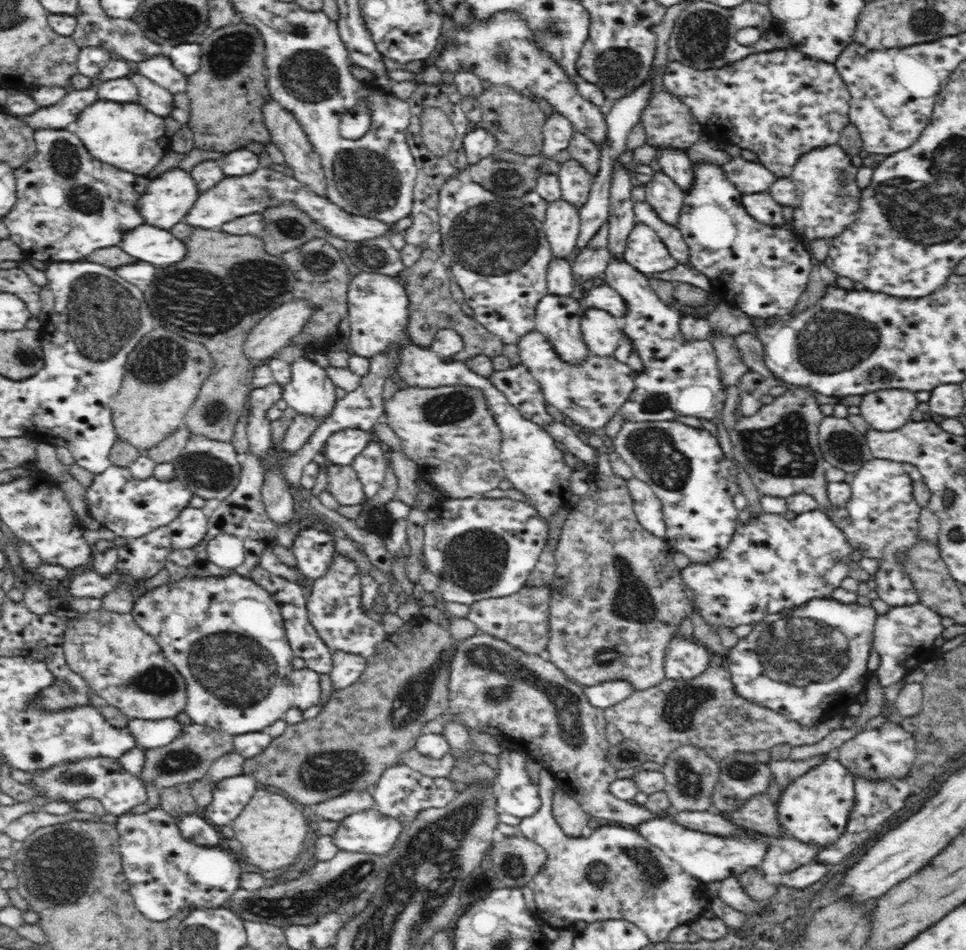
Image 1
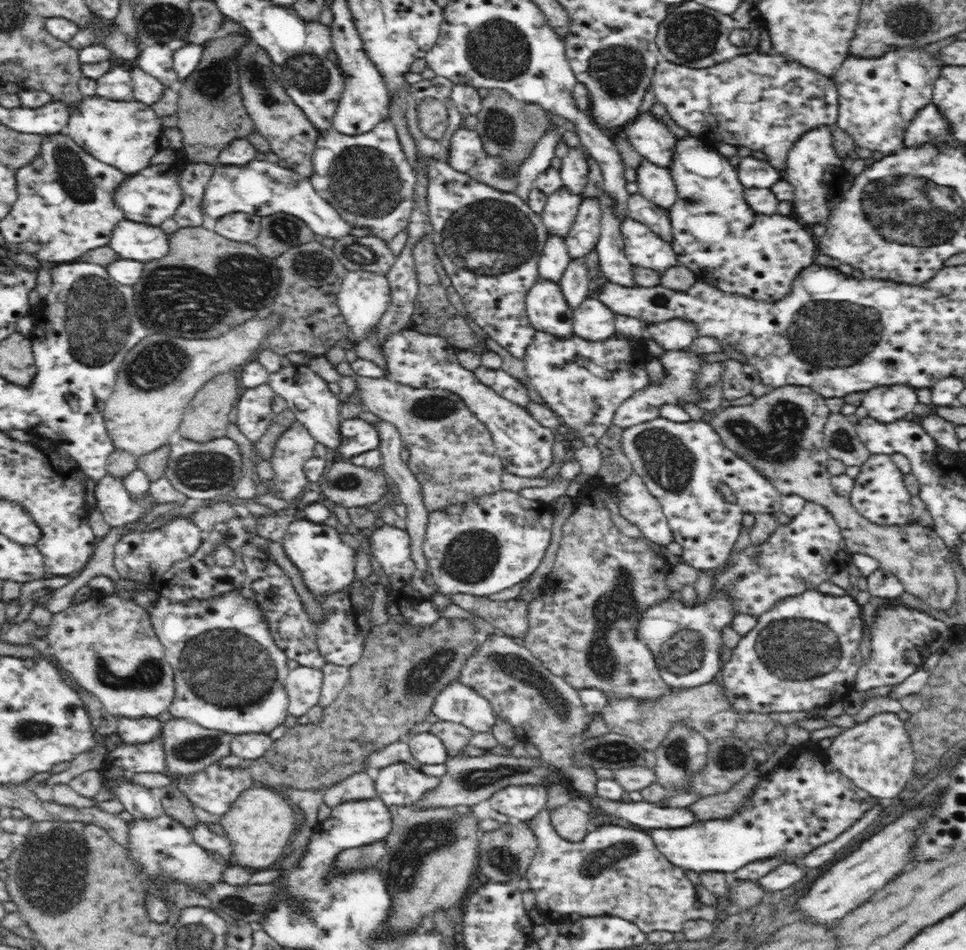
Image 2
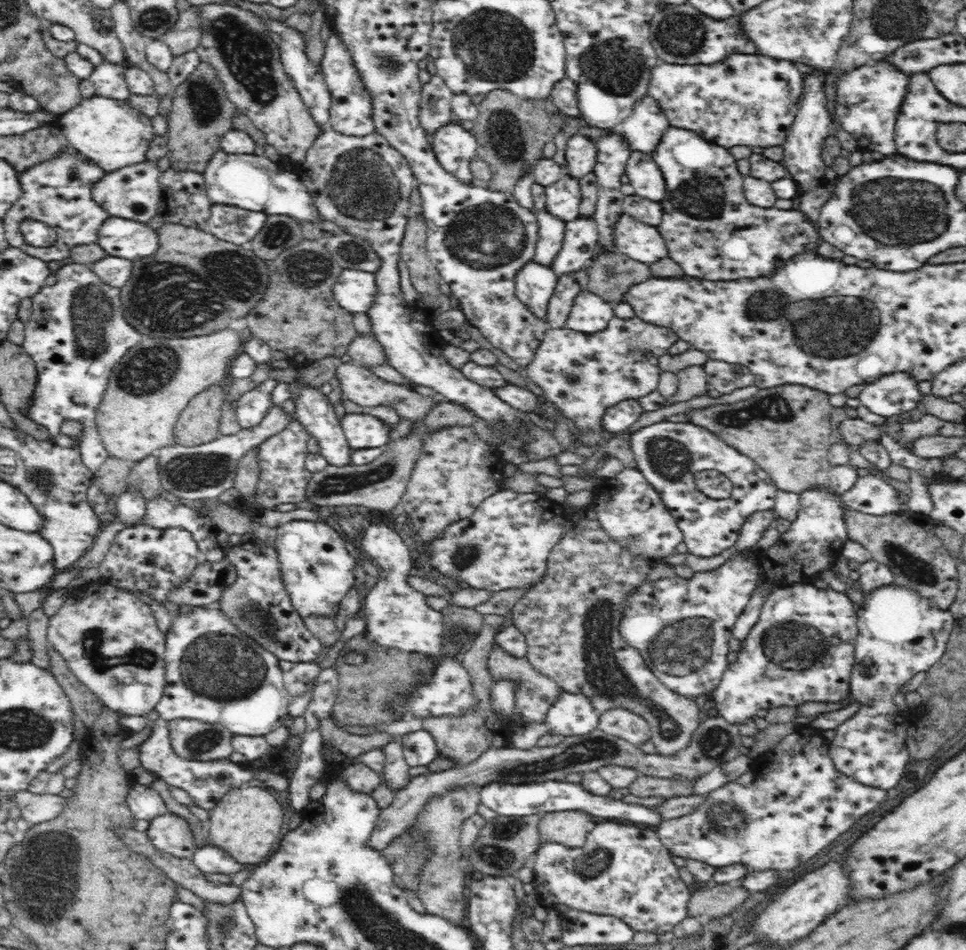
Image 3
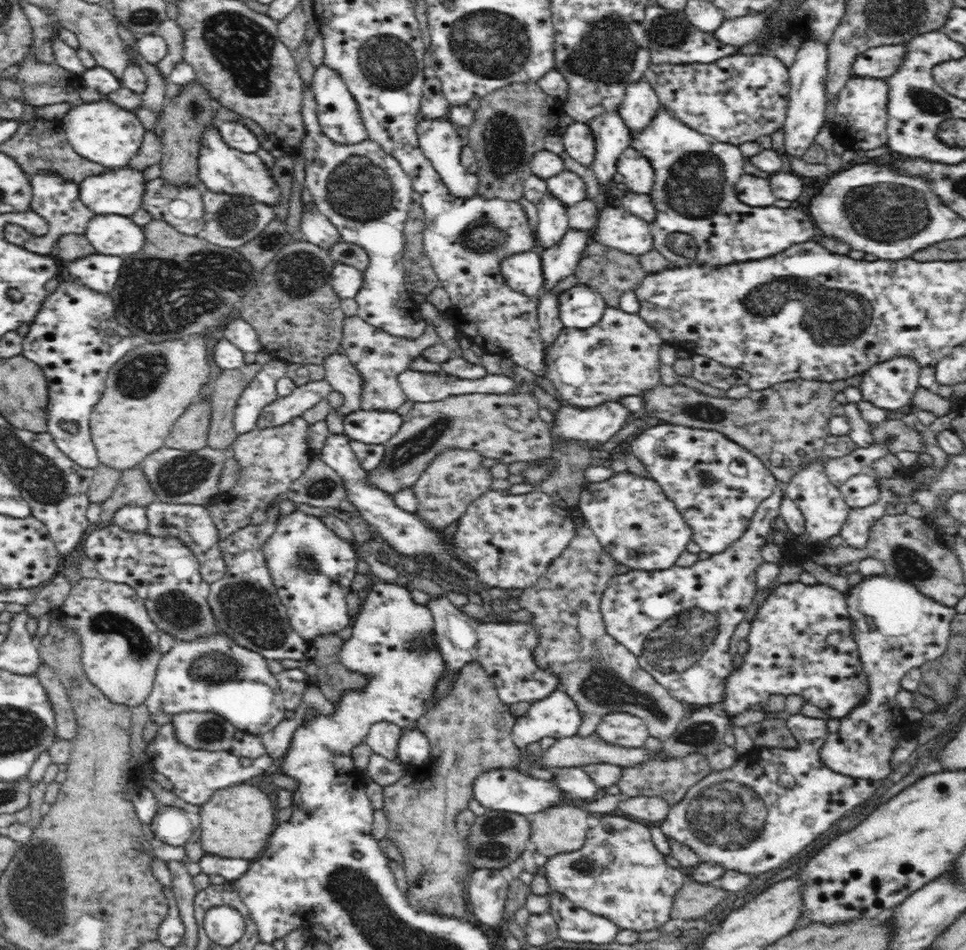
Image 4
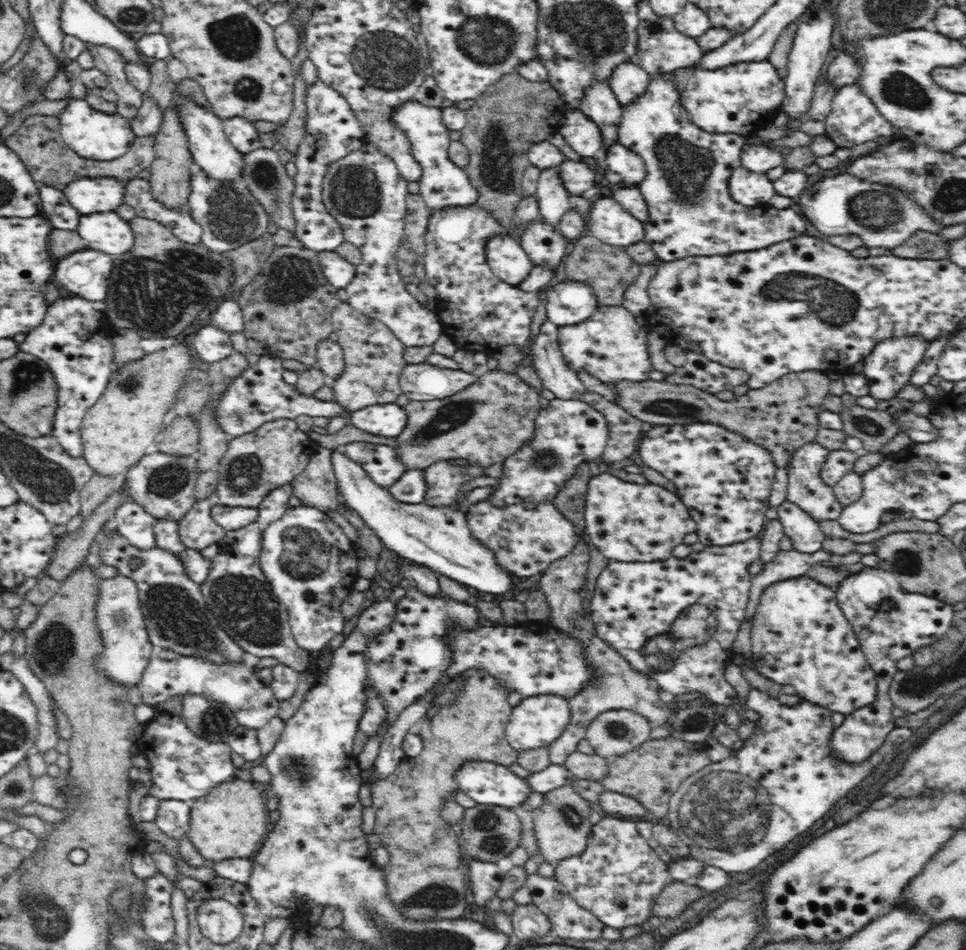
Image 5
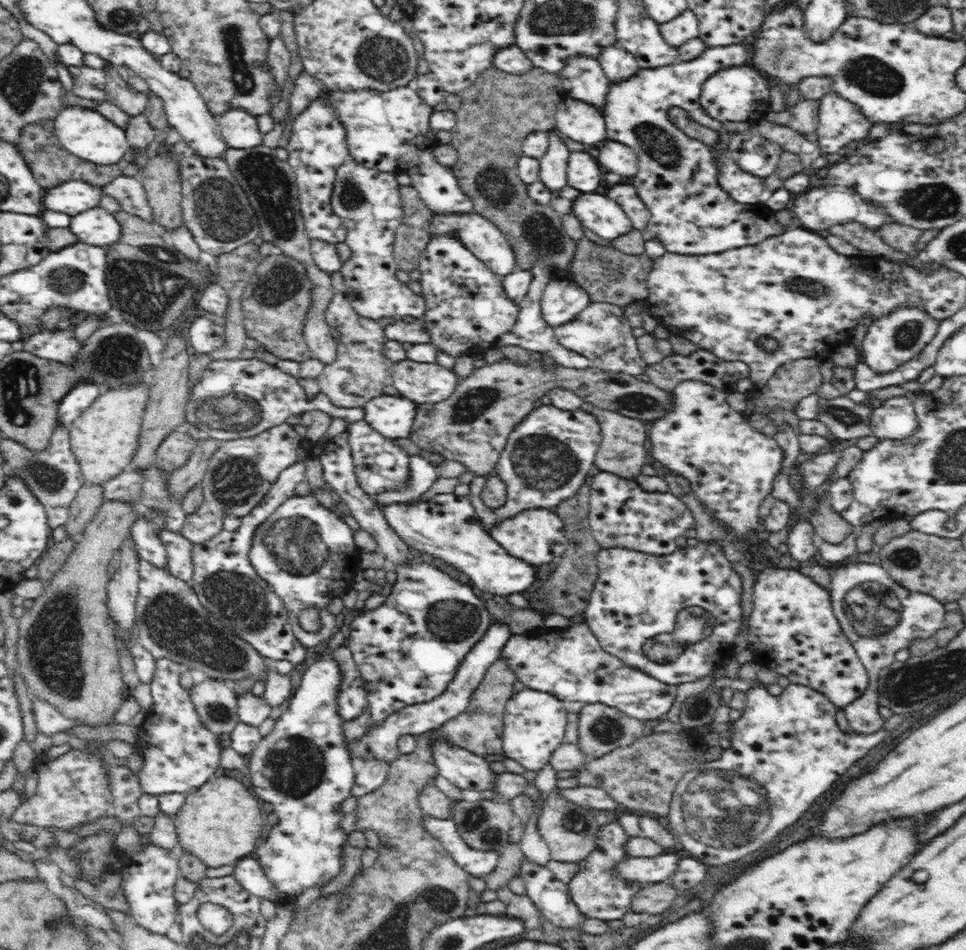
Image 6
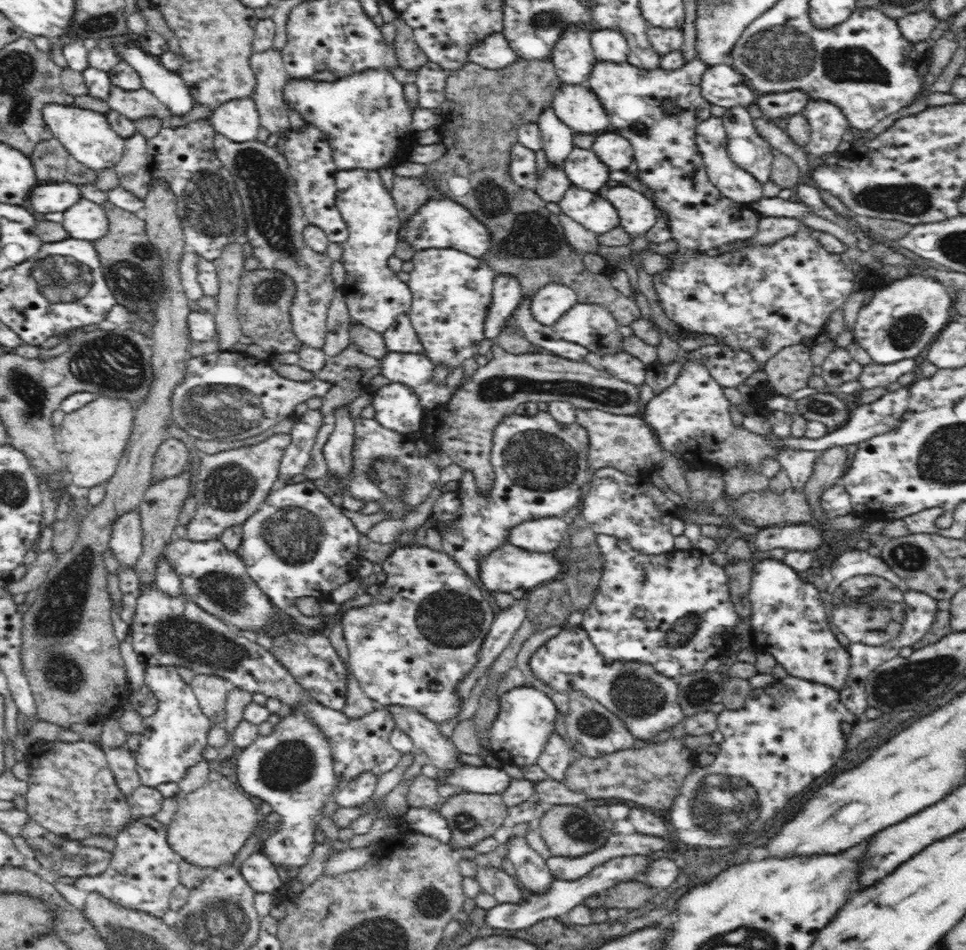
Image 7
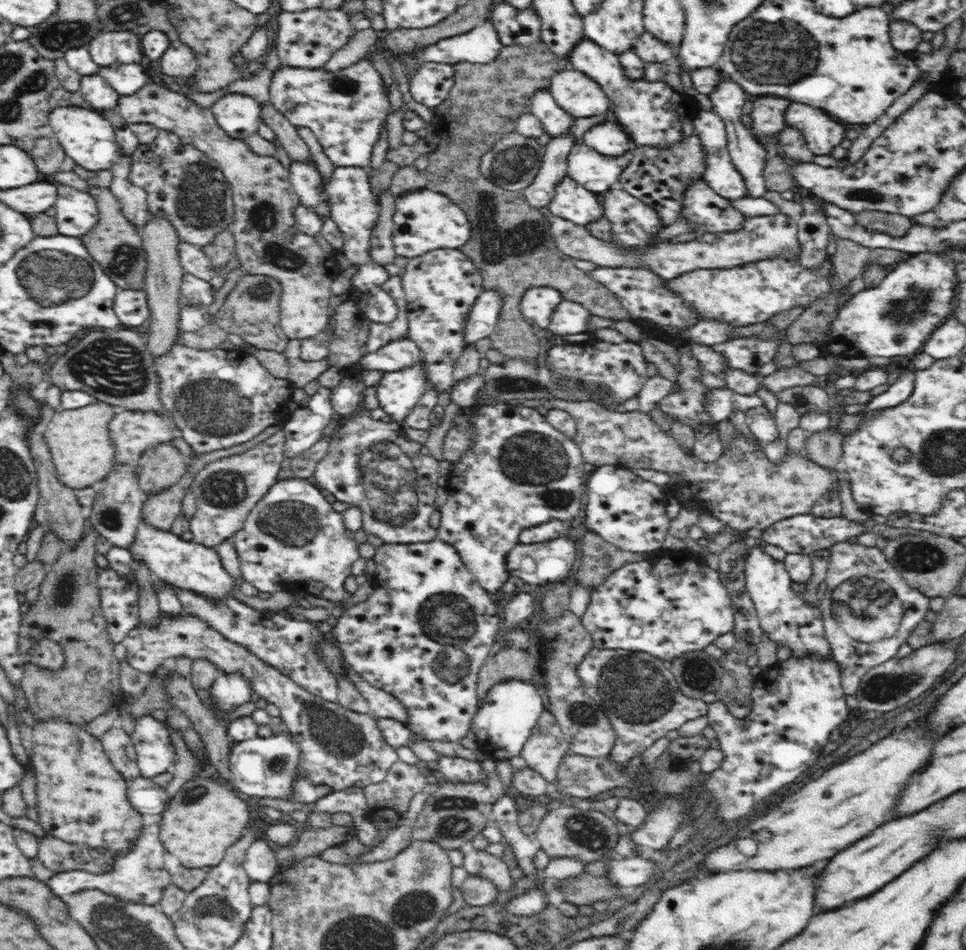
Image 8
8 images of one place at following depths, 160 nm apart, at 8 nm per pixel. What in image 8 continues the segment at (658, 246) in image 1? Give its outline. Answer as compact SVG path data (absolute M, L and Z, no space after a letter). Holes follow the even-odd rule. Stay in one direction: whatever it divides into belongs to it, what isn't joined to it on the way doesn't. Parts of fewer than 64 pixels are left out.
M566 174L556 186L554 197L547 205L552 216L585 226L604 217L600 196L585 190Z

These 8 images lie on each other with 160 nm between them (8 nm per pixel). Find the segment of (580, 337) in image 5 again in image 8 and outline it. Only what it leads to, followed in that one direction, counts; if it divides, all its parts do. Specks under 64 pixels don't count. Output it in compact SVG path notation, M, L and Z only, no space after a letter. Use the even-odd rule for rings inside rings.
M563 300L550 317L547 329L556 335L590 332L586 326L589 315L589 311L580 304Z

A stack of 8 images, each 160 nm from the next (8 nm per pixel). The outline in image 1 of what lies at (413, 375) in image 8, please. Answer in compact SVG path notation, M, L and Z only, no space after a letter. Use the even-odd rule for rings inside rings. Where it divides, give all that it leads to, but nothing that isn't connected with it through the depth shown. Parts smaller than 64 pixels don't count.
M359 428L337 430L326 442L322 452L329 464L346 466L372 442L372 432Z

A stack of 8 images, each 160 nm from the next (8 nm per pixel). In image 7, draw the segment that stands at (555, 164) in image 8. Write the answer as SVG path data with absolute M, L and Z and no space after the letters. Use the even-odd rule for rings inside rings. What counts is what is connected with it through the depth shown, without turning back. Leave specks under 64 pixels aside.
M547 160L547 168L538 173L538 180L535 183L535 194L546 203L558 203L563 195L570 189L571 181L566 175L563 167L552 165Z

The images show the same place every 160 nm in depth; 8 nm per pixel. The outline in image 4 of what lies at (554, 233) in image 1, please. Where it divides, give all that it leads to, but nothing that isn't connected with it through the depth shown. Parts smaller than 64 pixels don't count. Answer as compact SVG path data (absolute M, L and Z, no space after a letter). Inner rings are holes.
M564 170L546 180L548 191L566 208L586 199L586 186L578 174Z

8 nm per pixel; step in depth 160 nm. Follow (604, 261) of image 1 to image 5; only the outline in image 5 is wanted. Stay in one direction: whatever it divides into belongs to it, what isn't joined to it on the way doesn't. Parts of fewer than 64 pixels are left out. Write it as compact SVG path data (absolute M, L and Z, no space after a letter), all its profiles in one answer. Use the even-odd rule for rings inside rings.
M550 321L541 325L531 347L529 363L542 380L542 386L550 390L556 399L580 399L587 388L564 360L558 330L559 326Z

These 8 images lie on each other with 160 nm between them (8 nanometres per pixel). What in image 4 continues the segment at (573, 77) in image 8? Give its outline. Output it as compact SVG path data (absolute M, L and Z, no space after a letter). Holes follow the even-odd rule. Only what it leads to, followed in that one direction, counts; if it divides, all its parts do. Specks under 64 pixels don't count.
M574 121L561 134L567 154L586 167L594 163L595 138L587 123Z

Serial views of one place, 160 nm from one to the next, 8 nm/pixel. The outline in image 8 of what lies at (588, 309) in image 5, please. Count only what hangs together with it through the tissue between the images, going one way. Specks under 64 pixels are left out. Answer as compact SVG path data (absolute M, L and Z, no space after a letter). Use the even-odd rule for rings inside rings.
M538 286L525 292L521 299L521 313L530 327L547 328L554 310L563 302L561 292L552 287Z

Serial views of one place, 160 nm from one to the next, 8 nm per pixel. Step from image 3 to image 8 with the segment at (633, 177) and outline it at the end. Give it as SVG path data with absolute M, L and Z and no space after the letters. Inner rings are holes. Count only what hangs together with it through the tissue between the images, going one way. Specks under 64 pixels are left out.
M612 118L592 125L582 137L582 143L606 157L621 157L626 150L633 150L635 142L630 140L622 126Z

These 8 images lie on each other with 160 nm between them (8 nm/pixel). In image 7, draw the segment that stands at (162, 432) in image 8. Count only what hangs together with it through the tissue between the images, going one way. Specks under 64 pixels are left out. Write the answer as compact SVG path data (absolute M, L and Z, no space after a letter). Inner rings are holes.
M139 509L117 517L110 534L109 548L116 555L120 565L132 568L141 556L143 530Z

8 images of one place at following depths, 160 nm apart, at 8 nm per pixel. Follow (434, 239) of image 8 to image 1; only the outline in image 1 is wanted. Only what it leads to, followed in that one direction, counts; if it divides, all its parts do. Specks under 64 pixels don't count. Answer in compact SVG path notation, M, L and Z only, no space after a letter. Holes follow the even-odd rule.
M549 292L546 297L538 302L537 309L534 310L535 330L550 341L555 352L567 364L581 364L588 356L589 348L586 346L581 333L581 318L584 309L583 304L571 296L562 297Z

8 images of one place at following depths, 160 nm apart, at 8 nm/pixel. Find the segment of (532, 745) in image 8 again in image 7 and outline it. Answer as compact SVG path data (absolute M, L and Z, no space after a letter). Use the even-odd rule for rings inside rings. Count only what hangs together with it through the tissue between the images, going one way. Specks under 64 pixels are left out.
M554 731L552 736L549 737L549 741L546 742L541 757L537 760L538 766L549 779L562 782L571 761L571 746L559 733Z

